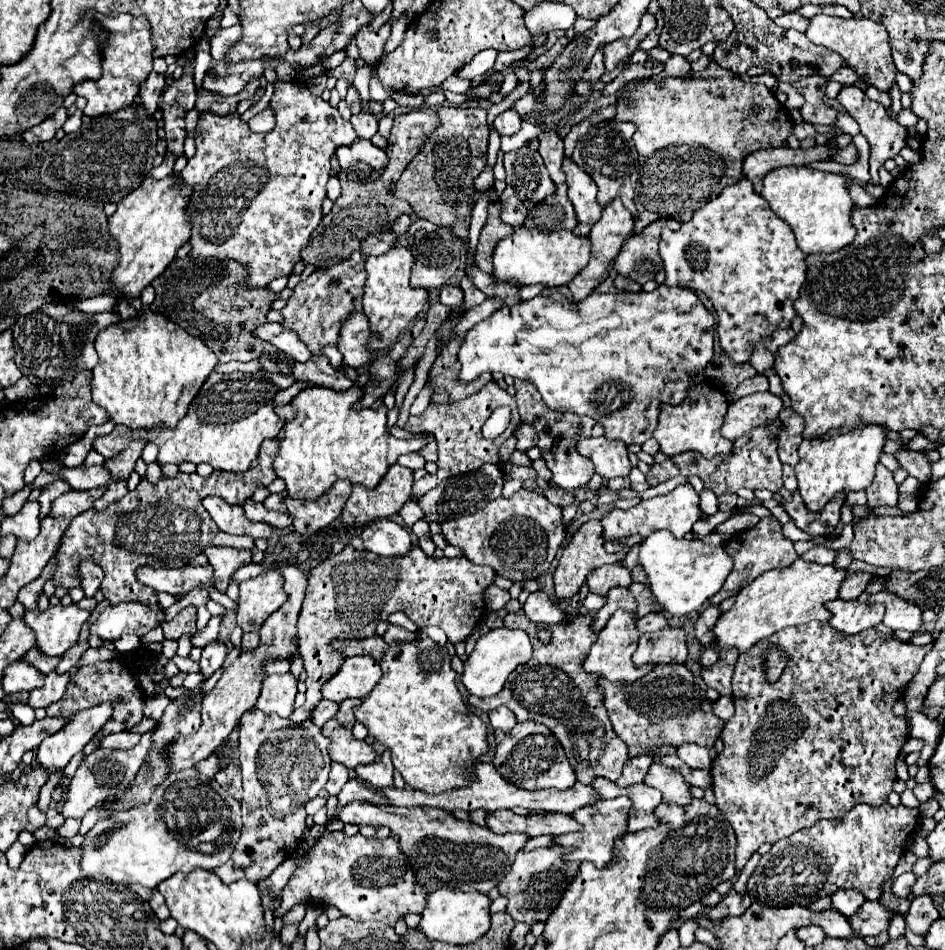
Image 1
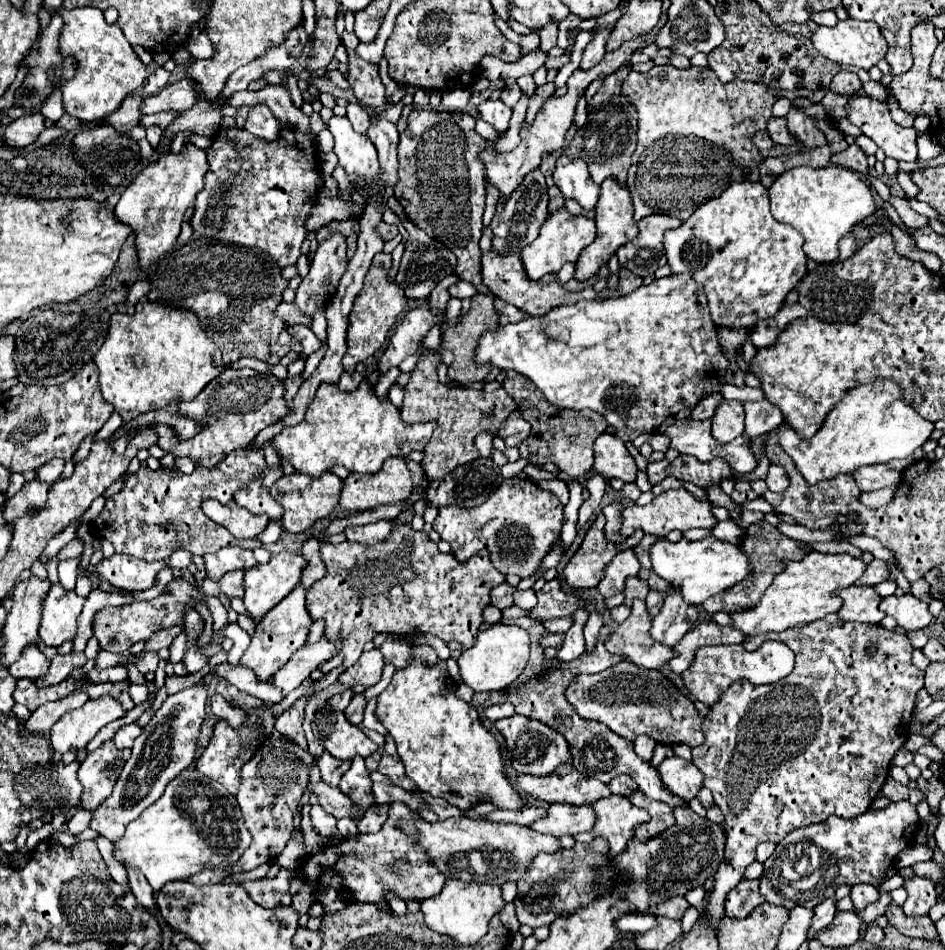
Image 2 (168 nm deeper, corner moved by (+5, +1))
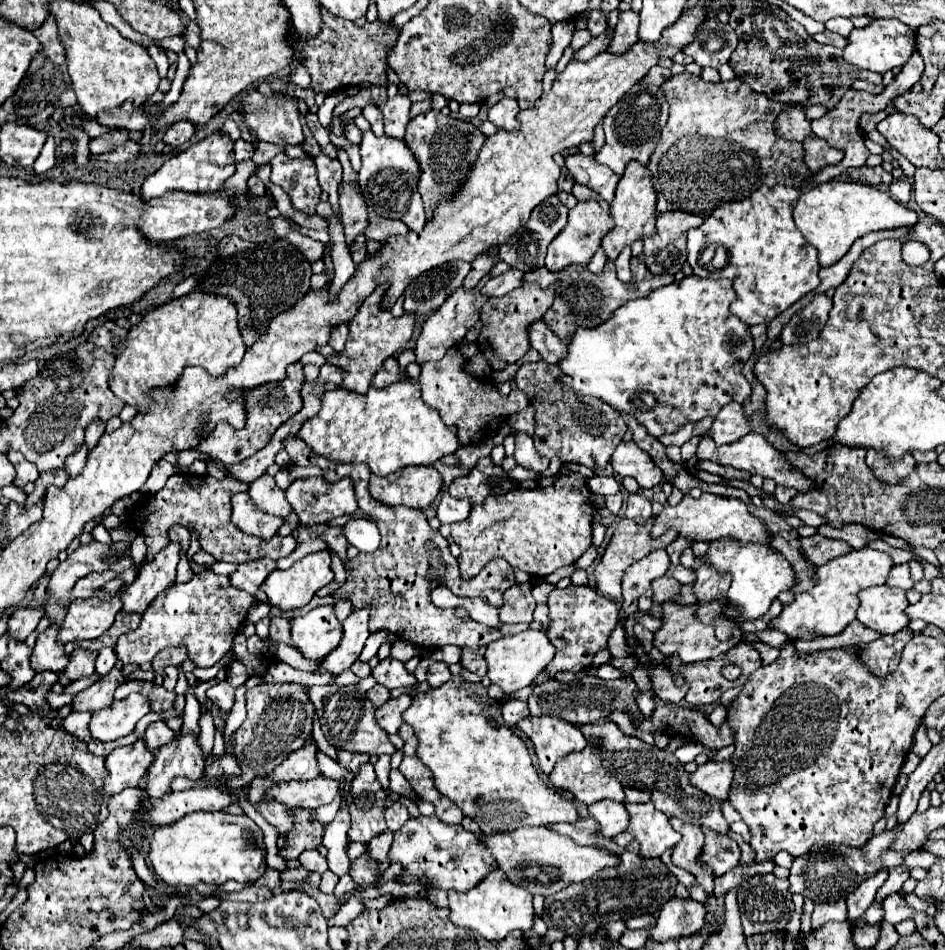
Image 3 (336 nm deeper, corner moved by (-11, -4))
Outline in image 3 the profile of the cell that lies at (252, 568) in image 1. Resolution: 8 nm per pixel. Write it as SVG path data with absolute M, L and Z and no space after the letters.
M202 570L188 582L172 584L156 596L156 600L146 608L140 626L118 638L118 658L124 664L144 666L168 646L186 646L188 658L198 668L210 668L218 664L220 658L232 648L232 640L244 626L248 608L254 602L256 598L252 594L232 588L228 576Z

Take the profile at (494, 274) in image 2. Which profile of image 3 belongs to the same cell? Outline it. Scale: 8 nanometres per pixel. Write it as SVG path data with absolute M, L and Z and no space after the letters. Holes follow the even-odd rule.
M632 256L632 280L628 284L622 284L618 278L616 278L616 270L614 270L614 264L608 262L606 268L600 272L600 274L592 274L586 266L578 266L578 264L572 264L568 266L566 270L562 272L550 272L546 268L538 268L534 272L526 272L524 274L524 280L526 282L536 282L540 286L548 286L552 282L560 282L562 288L558 290L556 294L556 300L552 304L552 308L544 314L544 322L552 328L552 332L564 342L568 344L568 340L572 338L572 334L576 332L576 328L594 328L602 322L606 322L616 308L624 306L626 302L630 300L636 300L636 298L642 298L642 296L648 296L652 290L660 288L660 286L666 286L666 284L672 284L674 282L674 276L672 274L652 274L646 264L644 264L644 256ZM564 284L568 286L568 304L564 300Z

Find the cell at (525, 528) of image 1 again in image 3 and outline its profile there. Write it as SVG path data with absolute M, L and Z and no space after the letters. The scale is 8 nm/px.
M578 472L562 474L554 484L546 488L534 488L534 490L516 488L502 496L488 496L488 500L484 500L482 504L472 506L470 516L466 520L452 524L452 538L462 550L458 556L460 574L462 578L468 580L476 576L492 558L504 558L510 566L520 568L534 578L546 578L554 570L574 564L590 548L592 518L594 518L592 494L586 486L586 478Z

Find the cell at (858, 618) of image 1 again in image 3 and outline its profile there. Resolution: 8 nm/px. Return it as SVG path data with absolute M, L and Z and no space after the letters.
M886 584L872 586L860 592L858 620L880 634L896 634L910 622L904 612L906 606L906 590L890 588Z

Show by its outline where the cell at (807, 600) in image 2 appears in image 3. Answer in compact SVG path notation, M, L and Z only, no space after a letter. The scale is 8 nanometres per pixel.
M864 548L854 550L848 556L830 560L828 564L820 566L816 570L816 586L810 592L796 594L796 600L788 606L784 606L782 614L772 620L772 628L782 630L792 640L814 640L818 636L834 636L840 634L854 618L858 610L858 592L870 586L884 584L888 578L888 572L892 570L894 562L890 554Z

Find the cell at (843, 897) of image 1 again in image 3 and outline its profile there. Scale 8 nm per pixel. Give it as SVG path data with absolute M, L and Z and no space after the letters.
M890 894L884 900L884 920L888 920L890 924L910 920L912 916L914 916L914 910L906 904L906 900L900 894Z

